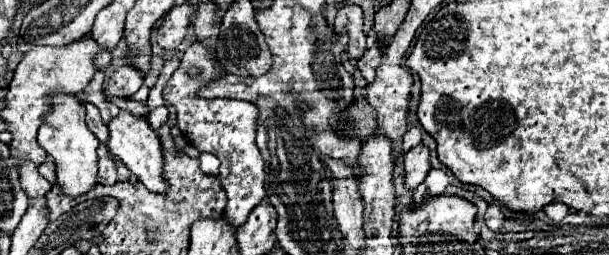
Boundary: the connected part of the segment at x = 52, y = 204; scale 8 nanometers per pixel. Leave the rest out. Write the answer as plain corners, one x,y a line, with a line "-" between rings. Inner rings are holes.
54,186
48,194
46,194
46,202
50,208
50,220
56,220
60,214
68,212
70,208
74,208
78,202
82,200
70,200
66,196
62,196
62,192
58,192
58,186

